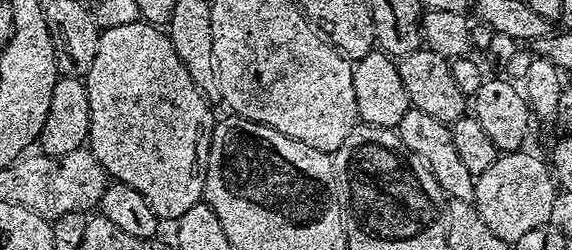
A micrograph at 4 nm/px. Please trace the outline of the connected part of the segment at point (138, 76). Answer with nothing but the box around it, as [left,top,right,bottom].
[83,22,215,222]

